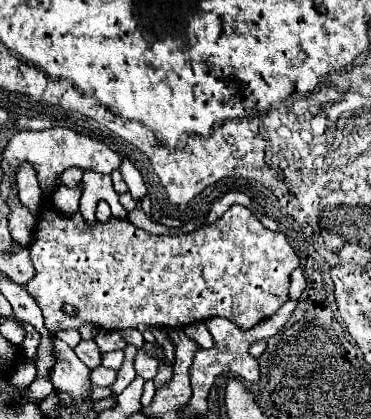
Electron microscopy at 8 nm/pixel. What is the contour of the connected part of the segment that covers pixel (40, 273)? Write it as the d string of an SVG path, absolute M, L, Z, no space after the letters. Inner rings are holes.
M231 206L215 224L181 236L153 236L135 228L127 218L111 218L107 224L97 222L89 226L81 214L65 216L53 208L43 208L29 252L35 278L29 280L27 290L37 298L49 332L79 328L85 322L103 330L137 328L137 324L181 328L213 316L229 318L241 330L249 330L273 316L289 300L289 278L299 266L299 258L287 236L265 228L243 206ZM65 304L75 308L75 316L63 312Z

